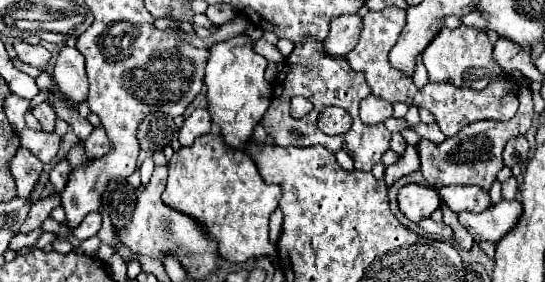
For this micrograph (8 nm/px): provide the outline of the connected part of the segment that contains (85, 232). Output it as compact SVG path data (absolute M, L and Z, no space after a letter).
M89 213L89 215L81 221L81 225L73 229L73 235L75 235L77 239L85 241L85 239L97 235L99 229L101 229L101 213Z

